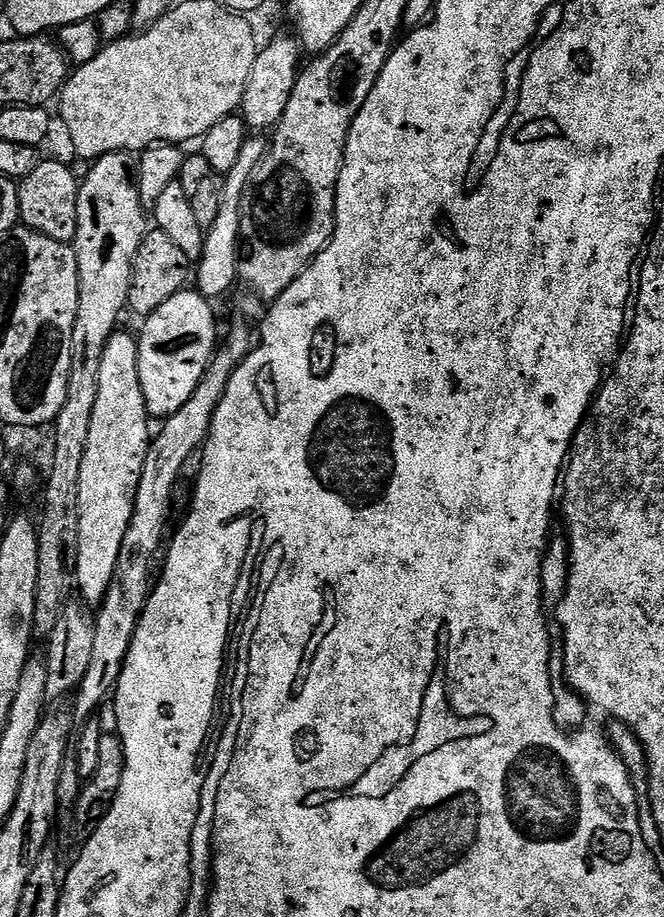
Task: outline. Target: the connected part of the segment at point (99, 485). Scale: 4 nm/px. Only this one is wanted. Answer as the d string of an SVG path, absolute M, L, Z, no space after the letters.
M118 330L110 342L106 342L106 350L102 353L102 366L98 369L98 399L94 402L94 415L90 418L90 438L86 438L82 478L78 478L78 566L75 591L85 605L99 606L103 603L106 592L110 590L110 582L114 582L118 554L122 554L122 538L126 538L126 530L136 505L138 482L146 466L150 443L148 423L150 417L146 410L146 398L138 378L138 340L133 333L131 336L124 330Z

